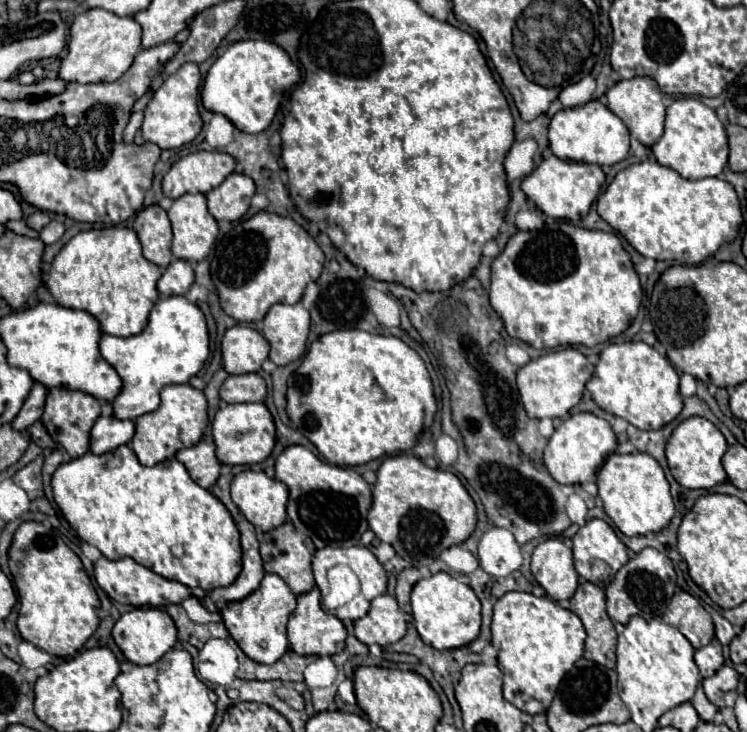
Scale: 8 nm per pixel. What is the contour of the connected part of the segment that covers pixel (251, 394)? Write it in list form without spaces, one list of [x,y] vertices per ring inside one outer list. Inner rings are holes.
[[[259,374],[229,376],[221,386],[221,400],[227,404],[263,402],[265,396],[267,396],[267,386]]]

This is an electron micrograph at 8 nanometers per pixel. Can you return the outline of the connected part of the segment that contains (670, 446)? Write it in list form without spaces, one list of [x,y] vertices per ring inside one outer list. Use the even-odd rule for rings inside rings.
[[[693,416],[681,422],[673,430],[667,442],[667,462],[669,462],[671,474],[683,488],[713,488],[727,480],[727,472],[721,466],[721,458],[725,450],[727,450],[727,442],[725,442],[725,436],[719,432],[719,428],[705,418]]]

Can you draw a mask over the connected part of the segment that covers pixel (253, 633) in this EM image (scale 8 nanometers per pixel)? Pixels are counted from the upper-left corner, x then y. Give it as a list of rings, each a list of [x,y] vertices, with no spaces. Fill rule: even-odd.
[[[265,574],[261,586],[253,594],[249,594],[239,602],[231,602],[227,608],[221,610],[221,616],[233,640],[251,660],[261,664],[273,664],[283,656],[283,652],[289,650],[285,628],[287,618],[293,610],[295,610],[295,594],[291,592],[291,588],[277,574]]]

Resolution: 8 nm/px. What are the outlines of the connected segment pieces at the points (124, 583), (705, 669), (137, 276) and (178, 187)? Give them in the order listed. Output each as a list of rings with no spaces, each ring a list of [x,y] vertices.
[[[99,558],[95,562],[95,580],[109,594],[111,600],[115,600],[119,604],[131,604],[131,606],[165,608],[169,604],[181,604],[189,596],[193,596],[193,590],[189,586],[185,586],[181,582],[167,580],[167,578],[155,574],[153,570],[137,564],[131,558],[123,558],[123,560],[117,560],[117,562],[107,560],[107,558]]]
[[[713,638],[707,646],[699,648],[695,652],[695,662],[701,670],[703,678],[713,676],[721,666],[723,666],[723,654],[721,654],[721,644],[717,638]]]
[[[113,226],[73,236],[55,256],[45,286],[61,306],[93,314],[105,334],[135,336],[147,326],[149,312],[159,296],[159,274],[161,268],[143,258],[137,234],[127,226]]]
[[[193,152],[171,166],[163,178],[163,192],[173,200],[187,192],[207,194],[235,172],[235,168],[235,158],[225,152]]]

